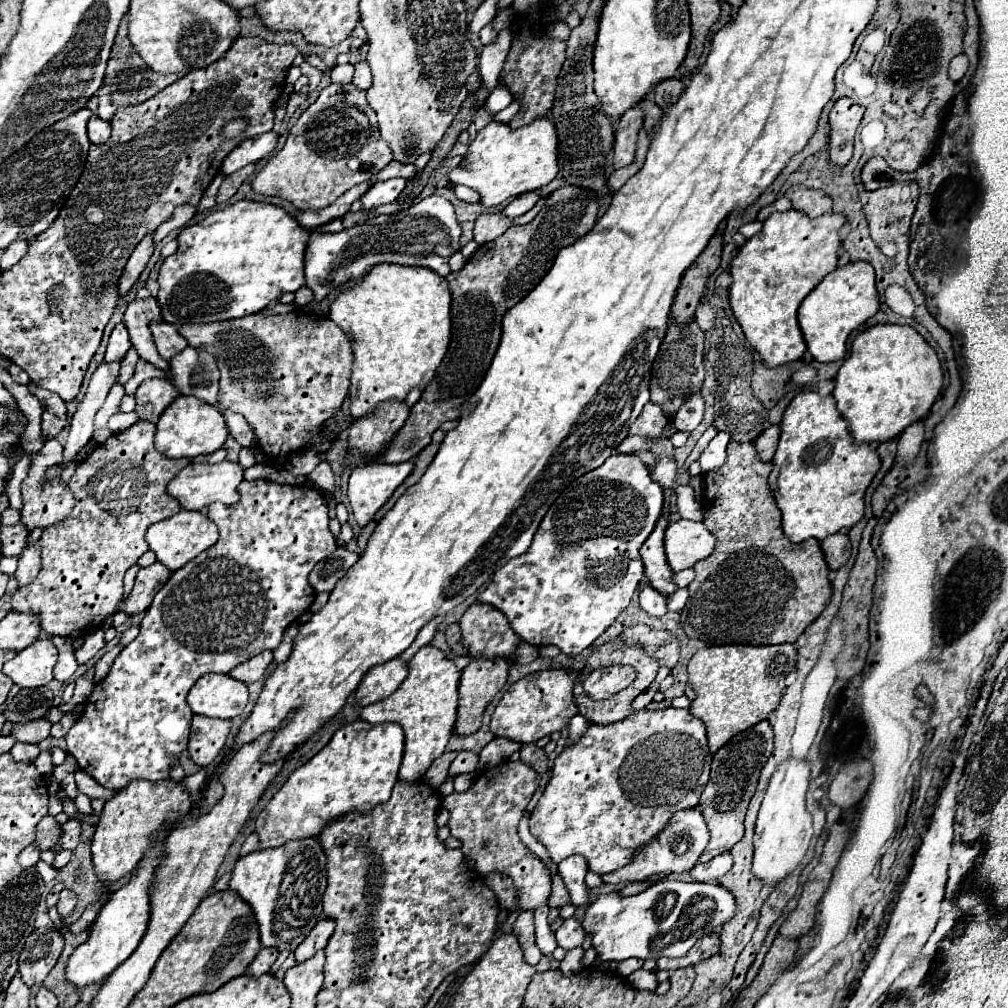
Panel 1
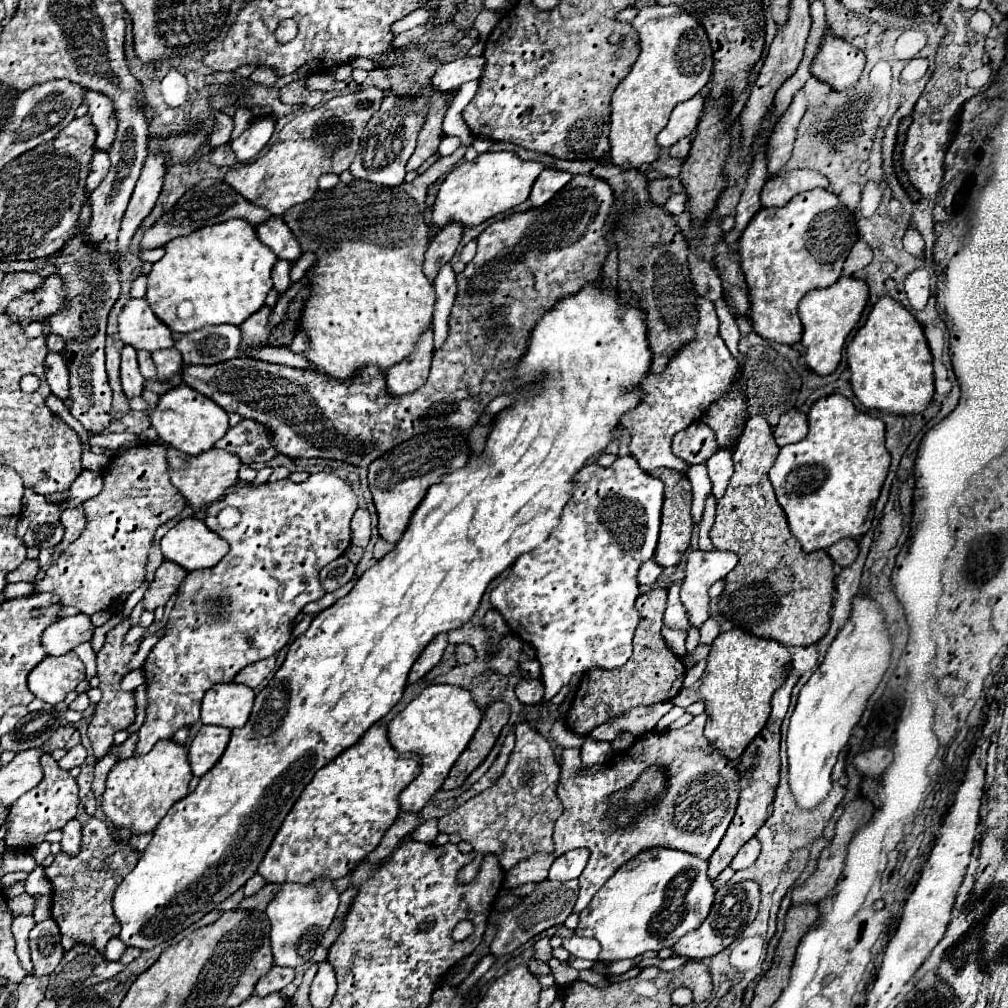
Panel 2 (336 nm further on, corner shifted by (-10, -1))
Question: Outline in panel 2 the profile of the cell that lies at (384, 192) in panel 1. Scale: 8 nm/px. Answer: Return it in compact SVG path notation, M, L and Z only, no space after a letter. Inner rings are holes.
M385 96L383 108L371 118L363 132L363 146L351 164L351 174L357 180L373 182L379 186L399 186L405 182L407 160L411 158L417 142L417 132L423 126L427 102L423 98L393 98Z

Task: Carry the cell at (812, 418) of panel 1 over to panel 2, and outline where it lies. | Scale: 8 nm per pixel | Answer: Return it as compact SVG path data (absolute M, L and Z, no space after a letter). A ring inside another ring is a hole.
M841 394L819 398L809 410L809 434L791 446L783 446L773 468L769 470L771 484L779 506L785 510L791 534L801 542L805 552L827 550L843 538L861 538L873 522L873 504L879 498L881 486L889 470L889 454L883 446L883 422L861 412Z

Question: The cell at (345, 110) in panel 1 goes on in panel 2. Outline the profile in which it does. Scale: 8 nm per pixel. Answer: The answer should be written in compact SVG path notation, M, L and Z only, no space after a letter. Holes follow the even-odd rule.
M377 86L361 88L355 94L343 94L327 100L321 108L313 108L295 116L279 134L271 150L251 164L225 174L225 182L233 186L247 200L257 206L265 206L275 216L281 216L287 208L307 202L319 190L319 178L323 174L341 174L349 170L355 154L361 148L361 134L375 112L379 112L385 100L385 90Z

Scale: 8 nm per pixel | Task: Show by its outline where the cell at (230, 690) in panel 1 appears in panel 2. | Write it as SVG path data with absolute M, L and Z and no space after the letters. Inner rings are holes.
M229 682L215 684L201 702L201 722L225 728L239 728L247 722L255 692L249 686Z

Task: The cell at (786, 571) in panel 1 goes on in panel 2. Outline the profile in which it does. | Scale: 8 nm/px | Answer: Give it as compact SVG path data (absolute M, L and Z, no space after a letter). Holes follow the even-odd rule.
M763 416L749 418L739 436L737 446L733 448L733 466L735 472L729 480L729 486L721 498L717 498L717 518L711 530L713 546L719 550L735 550L739 556L737 566L725 576L725 590L717 598L719 612L739 630L753 634L757 638L771 638L785 646L809 646L819 642L831 624L831 606L835 590L835 572L833 560L827 552L803 552L797 538L791 534L783 508L775 500L773 486L769 482L769 468L773 466L779 454L779 446L773 440L771 426Z

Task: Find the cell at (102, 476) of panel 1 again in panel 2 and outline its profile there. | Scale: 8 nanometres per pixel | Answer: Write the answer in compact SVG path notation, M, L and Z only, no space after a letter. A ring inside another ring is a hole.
M147 442L113 456L103 470L103 490L83 502L87 524L81 536L57 556L35 590L57 594L63 606L75 606L87 616L107 610L115 600L127 598L143 584L157 526L179 516L185 506L185 498L169 482L163 444Z

